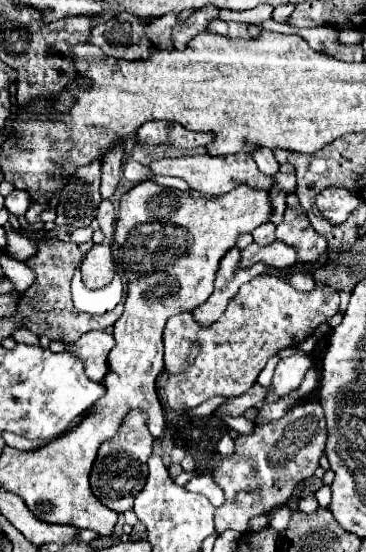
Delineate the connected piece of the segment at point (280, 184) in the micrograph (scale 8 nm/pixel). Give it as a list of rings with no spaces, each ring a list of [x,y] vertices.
[[[277,172],[273,178],[275,178],[275,184],[271,188],[271,202],[275,206],[275,214],[271,214],[271,222],[279,224],[283,214],[285,214],[285,208],[287,208],[287,204],[285,204],[287,196],[297,192],[297,176]]]

